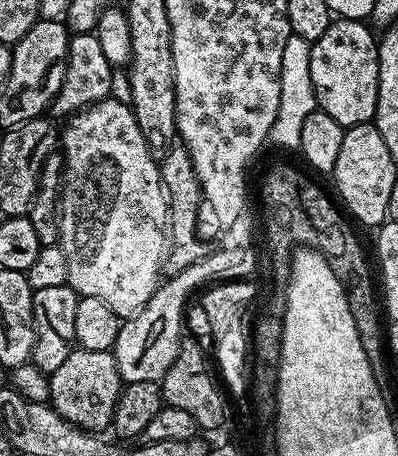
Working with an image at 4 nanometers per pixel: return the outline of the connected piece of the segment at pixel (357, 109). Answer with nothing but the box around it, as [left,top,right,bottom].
[309,18,379,129]

